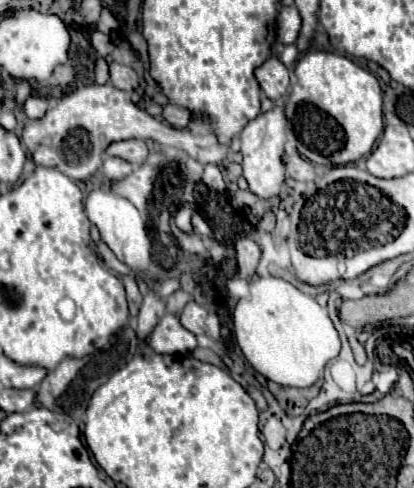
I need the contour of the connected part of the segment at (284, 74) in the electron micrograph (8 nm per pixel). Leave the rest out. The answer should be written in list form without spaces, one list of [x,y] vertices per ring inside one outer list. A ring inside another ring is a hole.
[[[275,56],[269,58],[265,64],[261,64],[255,70],[255,78],[257,78],[263,94],[269,100],[281,98],[287,92],[287,88],[289,88],[289,72],[281,64],[281,60],[275,58]]]

